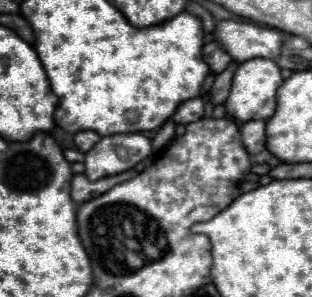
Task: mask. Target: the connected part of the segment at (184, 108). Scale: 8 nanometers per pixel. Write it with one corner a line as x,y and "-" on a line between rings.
192,98
192,100
186,100
186,102
182,102
178,106
178,110
174,112
172,120
176,124
184,124
186,126
190,122
200,120
202,116
204,116
204,102
202,102
202,98

